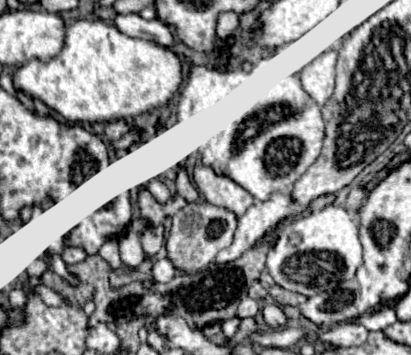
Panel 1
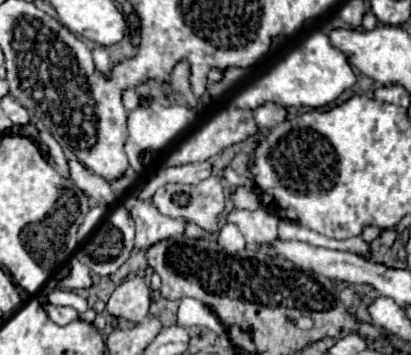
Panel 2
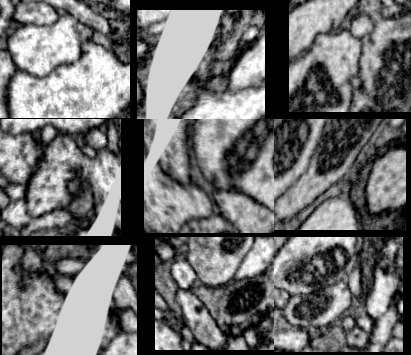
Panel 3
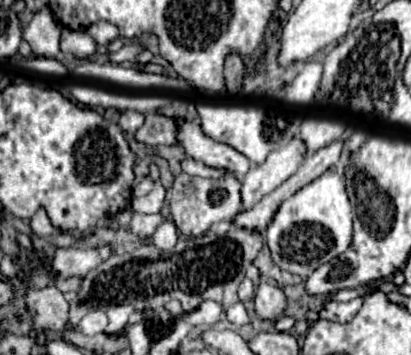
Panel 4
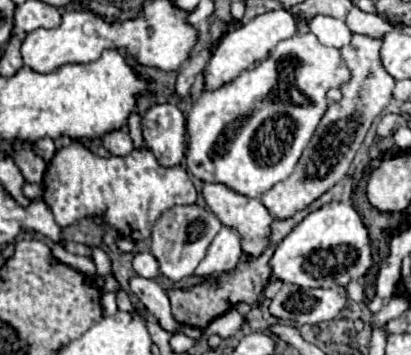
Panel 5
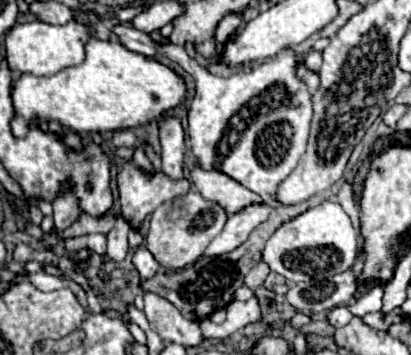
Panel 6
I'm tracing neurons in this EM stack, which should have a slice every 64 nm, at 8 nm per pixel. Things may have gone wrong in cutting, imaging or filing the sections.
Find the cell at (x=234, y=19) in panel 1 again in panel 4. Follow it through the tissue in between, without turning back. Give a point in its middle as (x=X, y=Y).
(x=234, y=73)

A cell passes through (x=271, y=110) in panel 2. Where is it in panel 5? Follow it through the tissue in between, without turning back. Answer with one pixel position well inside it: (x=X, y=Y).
(x=118, y=143)

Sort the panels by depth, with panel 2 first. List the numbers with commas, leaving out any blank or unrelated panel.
2, 4, 1, 6, 3, 5

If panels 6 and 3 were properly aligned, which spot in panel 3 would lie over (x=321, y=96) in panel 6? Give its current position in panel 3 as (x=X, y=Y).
(x=354, y=91)

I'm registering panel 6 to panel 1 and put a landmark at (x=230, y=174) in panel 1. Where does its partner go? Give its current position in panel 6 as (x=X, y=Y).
(x=223, y=165)

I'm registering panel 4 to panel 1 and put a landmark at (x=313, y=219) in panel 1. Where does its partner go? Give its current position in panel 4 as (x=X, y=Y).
(x=311, y=191)

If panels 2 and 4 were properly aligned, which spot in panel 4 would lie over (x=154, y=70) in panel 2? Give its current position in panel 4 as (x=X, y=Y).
(x=261, y=81)

